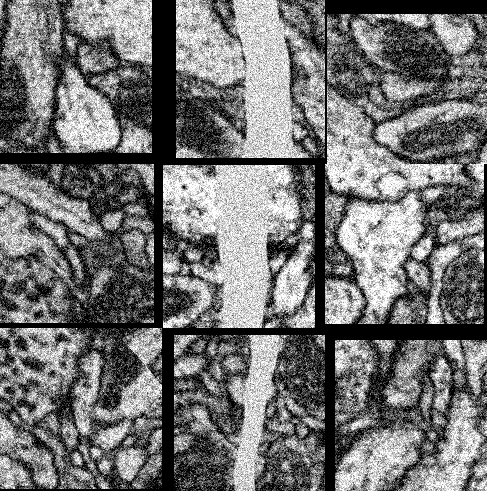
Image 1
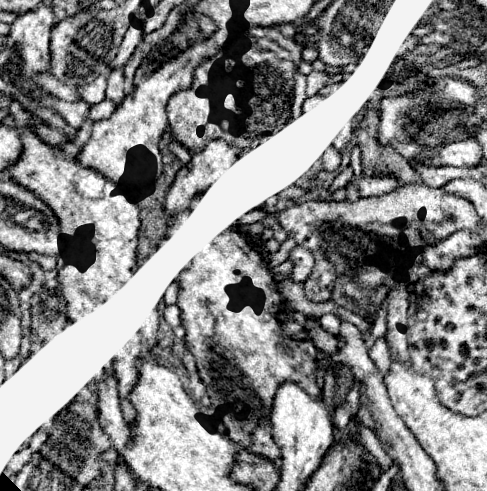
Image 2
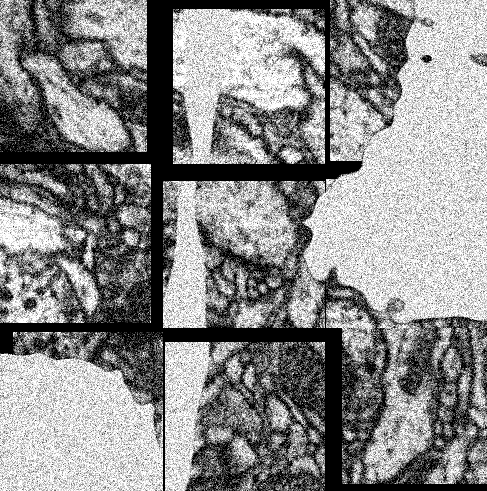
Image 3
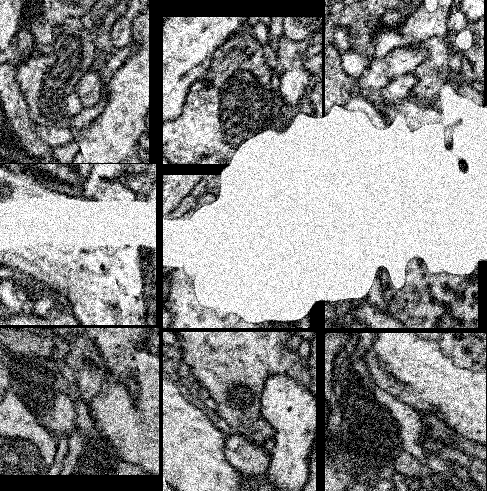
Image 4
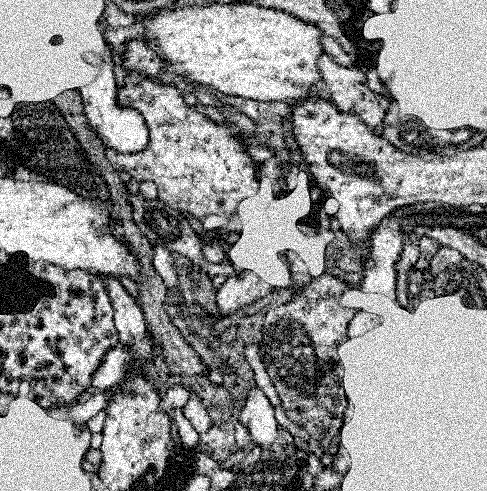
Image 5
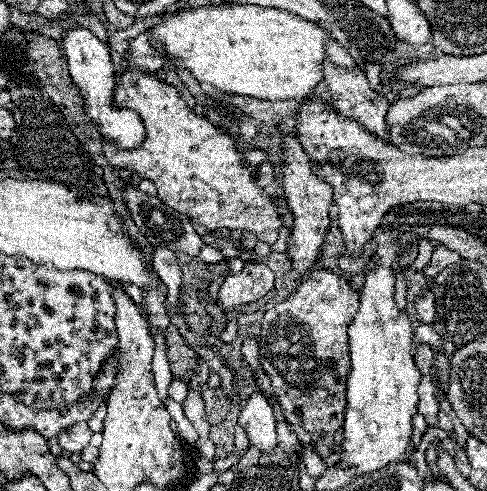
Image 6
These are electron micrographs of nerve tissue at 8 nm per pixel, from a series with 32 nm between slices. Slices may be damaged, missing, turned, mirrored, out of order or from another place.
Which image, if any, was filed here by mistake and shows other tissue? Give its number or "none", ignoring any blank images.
none

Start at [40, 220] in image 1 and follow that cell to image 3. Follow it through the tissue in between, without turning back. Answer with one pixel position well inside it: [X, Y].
[72, 232]

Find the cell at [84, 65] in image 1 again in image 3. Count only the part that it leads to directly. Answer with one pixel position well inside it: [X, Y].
[85, 57]

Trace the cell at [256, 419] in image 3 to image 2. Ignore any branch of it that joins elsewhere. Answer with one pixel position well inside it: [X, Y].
[376, 160]

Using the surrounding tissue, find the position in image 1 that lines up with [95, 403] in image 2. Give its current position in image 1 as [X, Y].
[316, 14]

